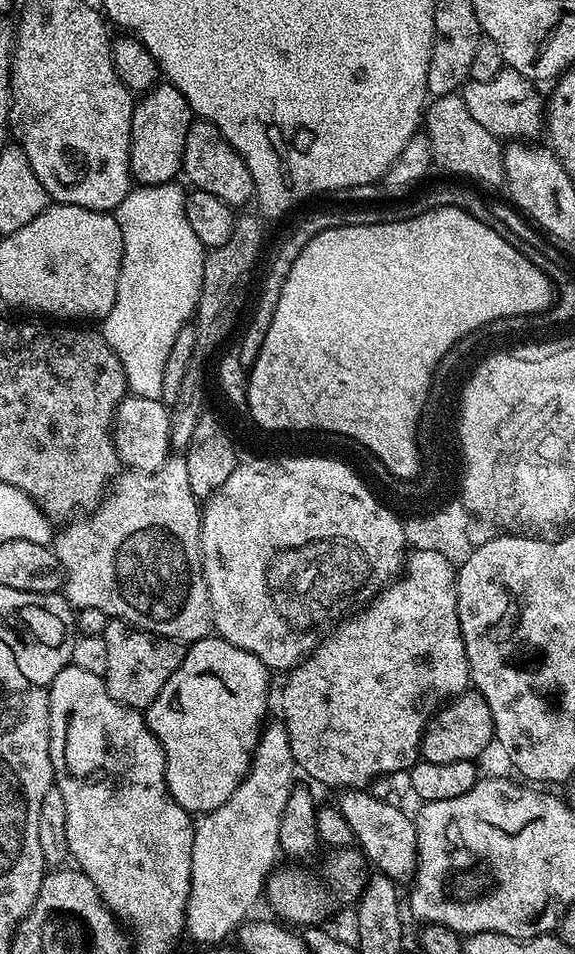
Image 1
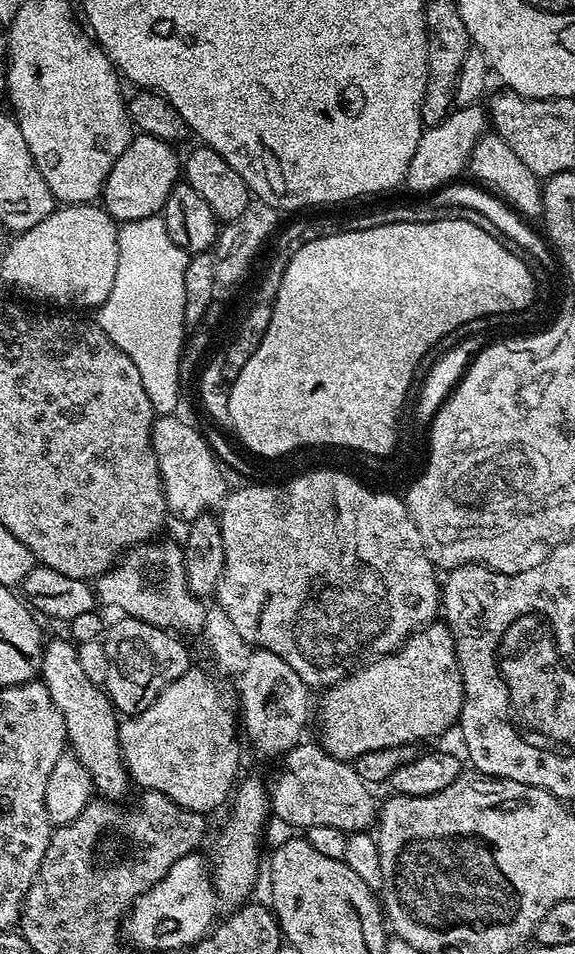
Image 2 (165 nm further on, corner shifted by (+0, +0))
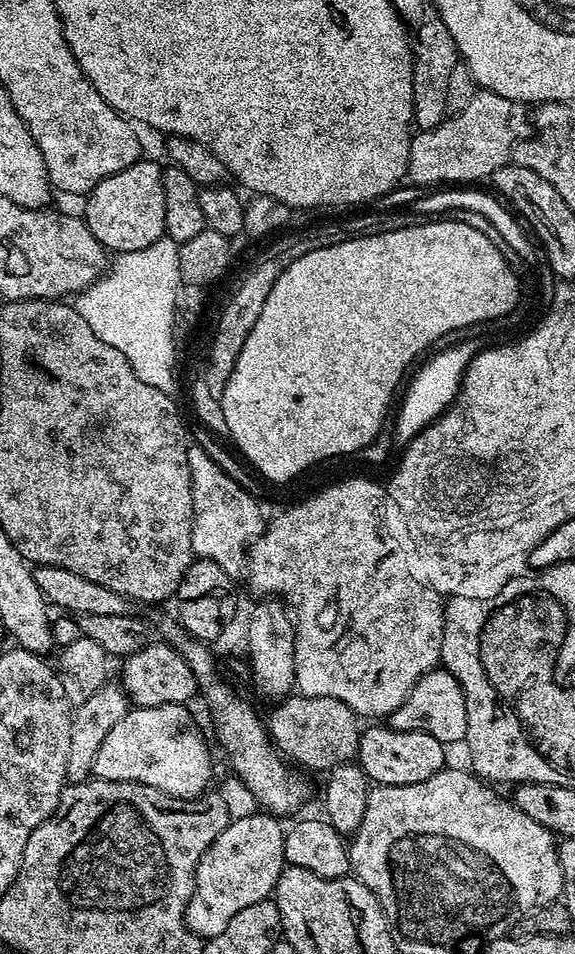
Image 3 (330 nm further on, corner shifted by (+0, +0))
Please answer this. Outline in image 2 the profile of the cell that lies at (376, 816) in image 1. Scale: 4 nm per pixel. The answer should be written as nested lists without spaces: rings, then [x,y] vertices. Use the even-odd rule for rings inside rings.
[[[301,742],[285,752],[279,761],[280,769],[276,772],[276,781],[271,781],[268,793],[270,812],[284,824],[293,824],[300,830],[310,826],[338,826],[338,830],[349,834],[371,829],[378,820],[378,800],[372,797],[373,789],[361,780],[355,767],[349,761],[329,756],[319,743]]]

